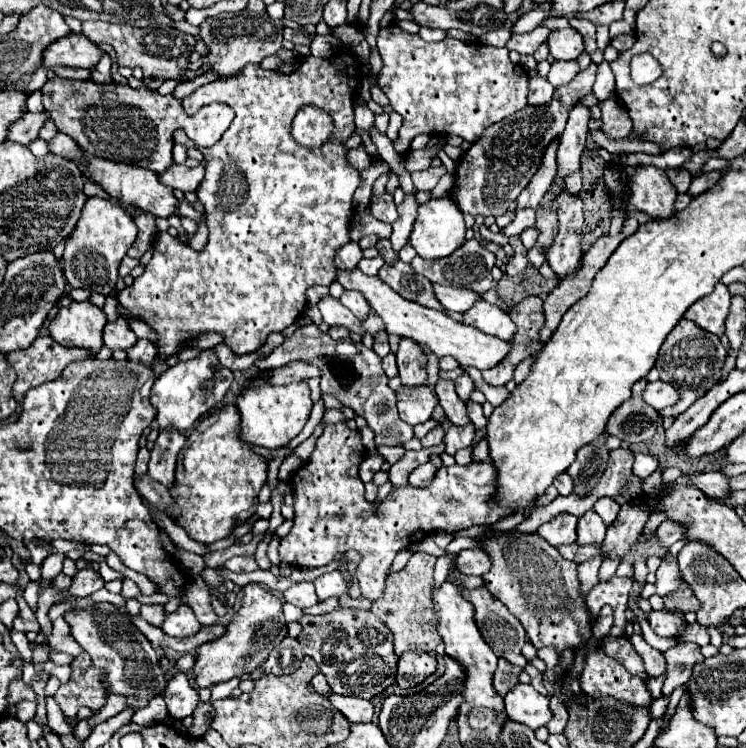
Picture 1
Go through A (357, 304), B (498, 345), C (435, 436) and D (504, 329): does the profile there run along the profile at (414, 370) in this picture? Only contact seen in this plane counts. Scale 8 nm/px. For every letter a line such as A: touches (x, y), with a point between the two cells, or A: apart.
A: apart
B: touches (411, 339)
C: apart
D: apart

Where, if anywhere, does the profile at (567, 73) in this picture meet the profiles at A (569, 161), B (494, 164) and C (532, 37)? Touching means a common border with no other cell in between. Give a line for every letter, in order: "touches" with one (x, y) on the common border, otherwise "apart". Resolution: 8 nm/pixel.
A: apart
B: touches (570, 81)
C: apart

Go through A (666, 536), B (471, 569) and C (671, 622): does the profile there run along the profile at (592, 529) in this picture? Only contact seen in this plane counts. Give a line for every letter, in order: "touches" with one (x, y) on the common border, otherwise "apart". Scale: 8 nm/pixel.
A: apart
B: apart
C: apart

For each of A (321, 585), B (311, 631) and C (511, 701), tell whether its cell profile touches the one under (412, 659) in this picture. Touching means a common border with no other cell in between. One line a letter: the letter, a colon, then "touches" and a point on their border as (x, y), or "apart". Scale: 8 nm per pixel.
A: apart
B: touches (396, 669)
C: apart

